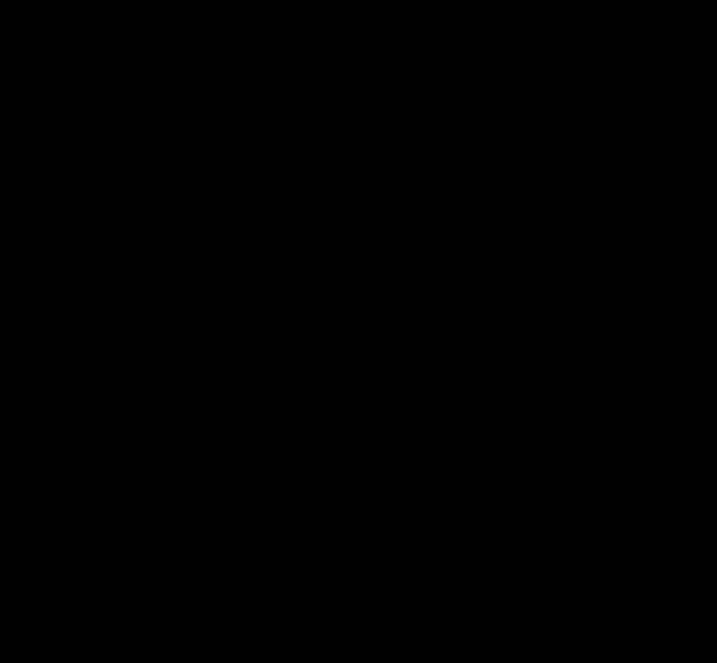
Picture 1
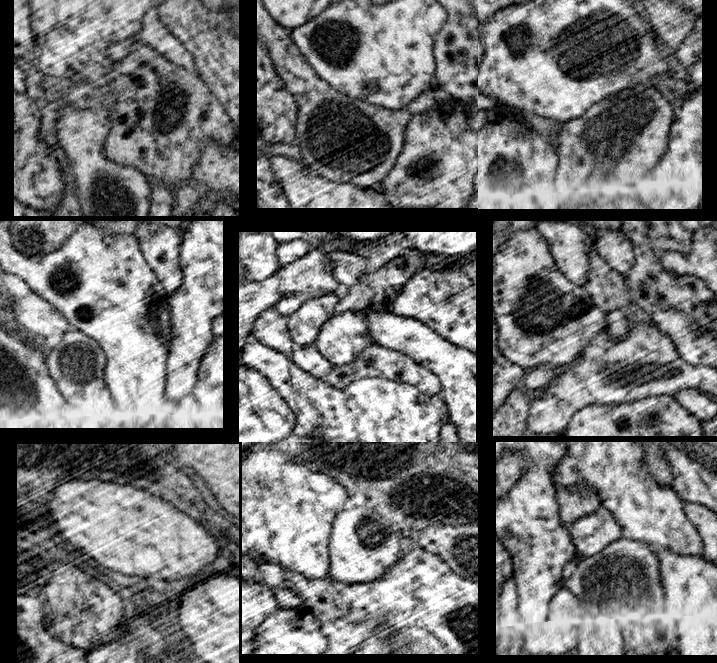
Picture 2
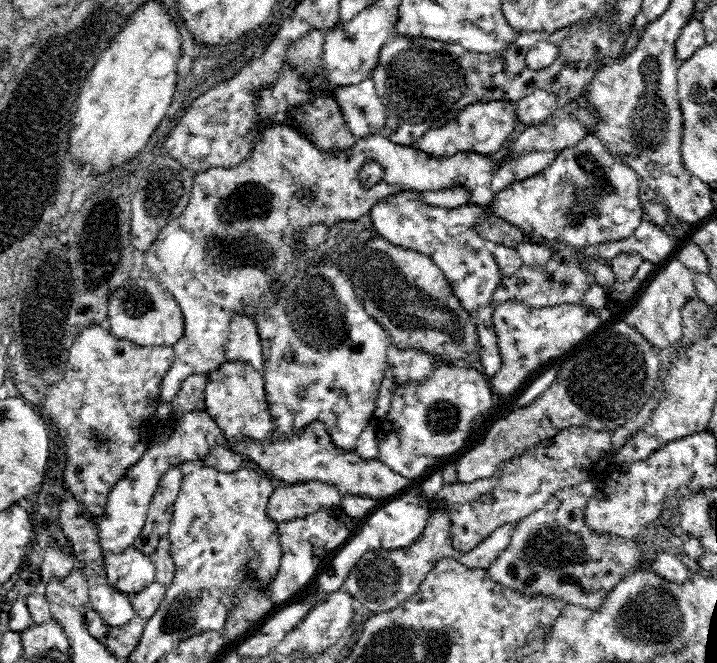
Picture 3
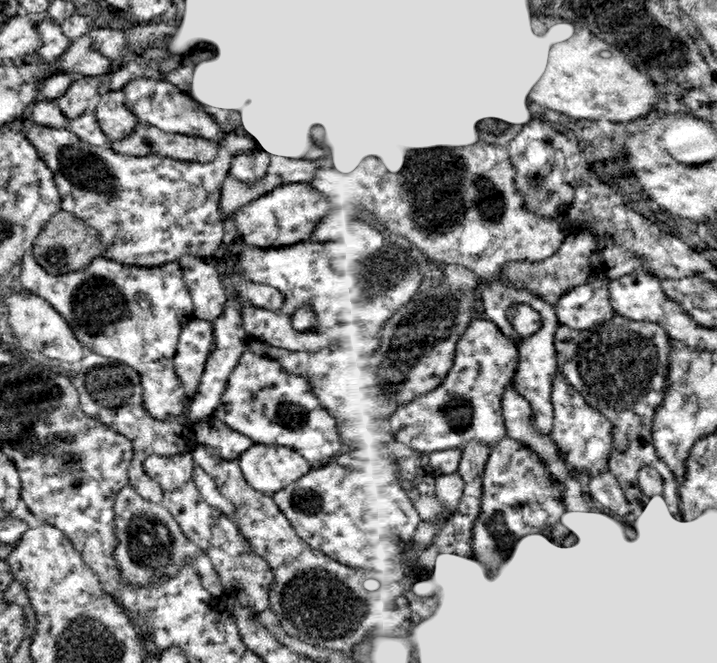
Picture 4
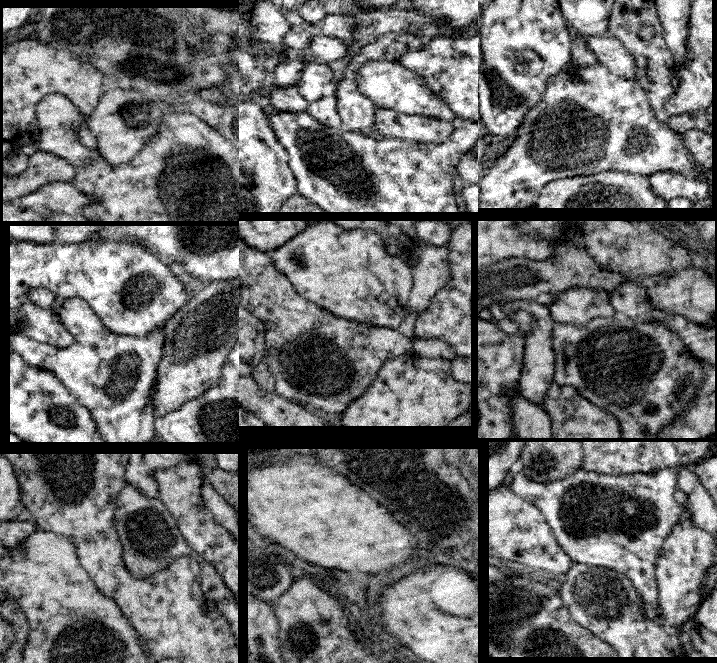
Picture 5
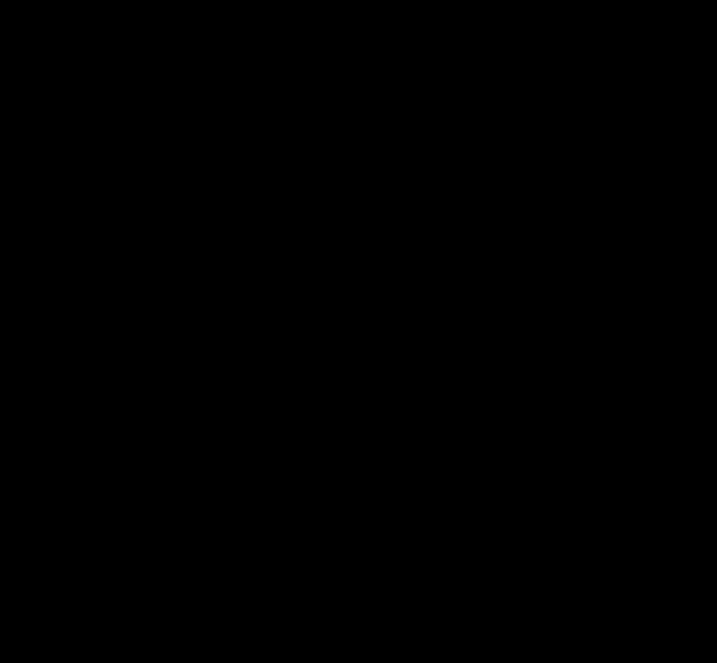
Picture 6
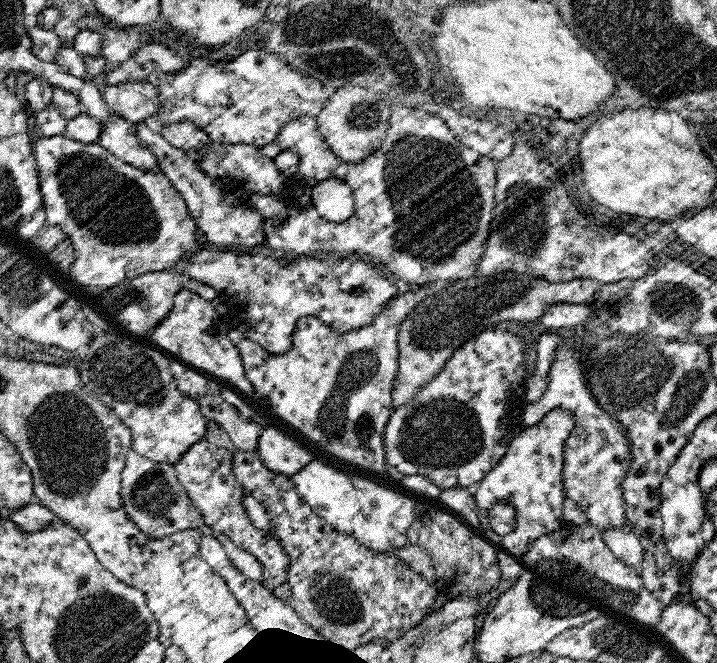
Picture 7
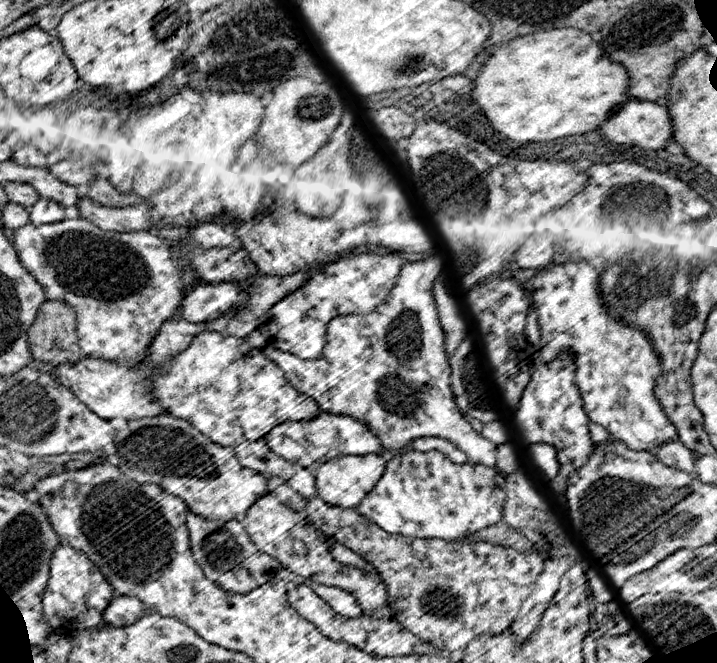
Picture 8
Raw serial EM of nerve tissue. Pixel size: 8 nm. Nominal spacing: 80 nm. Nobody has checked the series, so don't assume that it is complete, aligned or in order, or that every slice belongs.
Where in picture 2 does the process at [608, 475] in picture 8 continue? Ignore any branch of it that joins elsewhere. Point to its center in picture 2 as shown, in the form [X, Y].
[644, 364]

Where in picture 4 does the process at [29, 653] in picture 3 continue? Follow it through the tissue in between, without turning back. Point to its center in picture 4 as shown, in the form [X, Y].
[53, 44]

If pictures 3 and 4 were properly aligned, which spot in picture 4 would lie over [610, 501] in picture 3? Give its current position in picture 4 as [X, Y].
[199, 609]

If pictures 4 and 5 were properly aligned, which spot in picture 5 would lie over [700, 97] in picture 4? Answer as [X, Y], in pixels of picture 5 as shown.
[469, 553]

